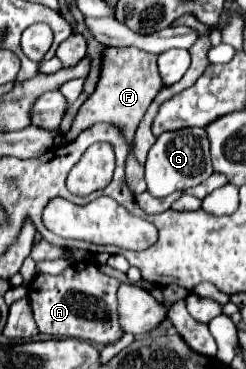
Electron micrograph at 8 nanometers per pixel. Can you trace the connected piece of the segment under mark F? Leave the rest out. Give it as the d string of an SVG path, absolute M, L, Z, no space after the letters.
M135 47L103 49L103 61L101 61L101 73L99 73L97 87L91 93L91 97L77 111L71 129L65 133L65 139L71 143L77 139L77 135L81 131L89 129L97 121L105 121L105 123L119 127L123 131L125 139L129 141L129 145L133 147L135 129L141 123L141 119L143 119L145 111L149 109L151 101L155 99L155 95L161 91L161 87L165 87L165 85L161 83L161 77L157 71L157 55L135 49Z

